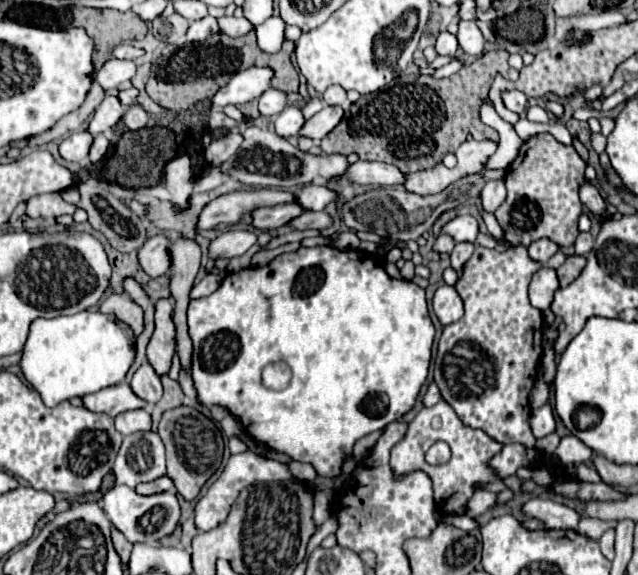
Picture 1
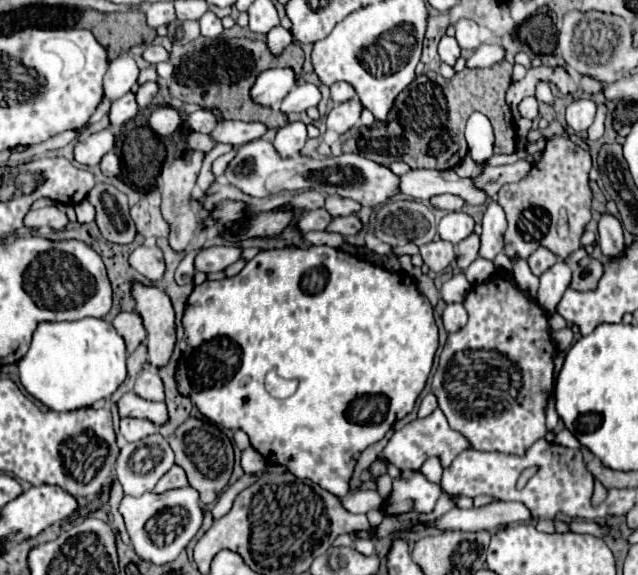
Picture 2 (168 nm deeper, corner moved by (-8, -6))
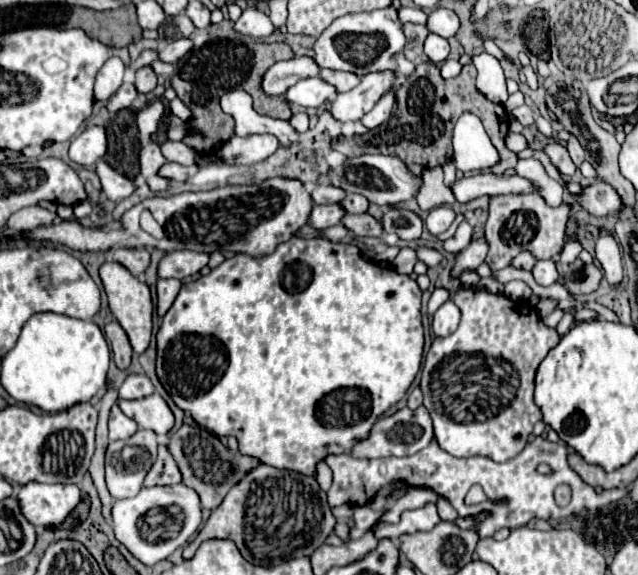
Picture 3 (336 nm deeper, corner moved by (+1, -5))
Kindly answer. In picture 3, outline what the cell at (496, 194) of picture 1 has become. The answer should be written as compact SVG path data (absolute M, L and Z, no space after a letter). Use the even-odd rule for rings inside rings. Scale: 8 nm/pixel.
M485 237L473 239L471 245L457 255L457 263L453 267L453 275L461 275L461 271L465 271L465 269L477 269L485 261L487 249L489 249L489 243L487 243Z

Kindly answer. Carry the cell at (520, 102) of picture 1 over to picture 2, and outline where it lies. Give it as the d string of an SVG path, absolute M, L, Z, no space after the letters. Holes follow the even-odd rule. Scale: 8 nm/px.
M526 98L526 100L522 100L518 108L521 116L524 118L534 120L538 116L539 105L536 98Z

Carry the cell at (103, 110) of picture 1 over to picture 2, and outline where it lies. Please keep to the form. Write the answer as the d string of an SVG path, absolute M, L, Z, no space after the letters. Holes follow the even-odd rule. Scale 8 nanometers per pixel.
M128 92L126 96L122 96L120 100L112 102L112 110L110 110L110 122L114 126L122 126L124 122L128 122L130 118L134 118L138 112L138 104L136 104L136 96L134 92Z

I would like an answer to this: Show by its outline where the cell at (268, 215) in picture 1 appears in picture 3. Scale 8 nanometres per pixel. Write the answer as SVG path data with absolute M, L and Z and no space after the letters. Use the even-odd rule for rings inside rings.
M315 205L311 215L309 215L309 225L315 229L327 229L333 227L341 221L341 217L345 215L341 205Z

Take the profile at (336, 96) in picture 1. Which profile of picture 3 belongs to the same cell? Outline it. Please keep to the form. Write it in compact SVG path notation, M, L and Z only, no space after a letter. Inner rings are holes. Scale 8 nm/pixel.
M321 69L319 77L325 79L329 85L333 85L337 89L337 93L345 93L351 91L353 87L357 87L357 83L361 81L357 75L353 73L345 73L345 71L331 71L331 69Z

